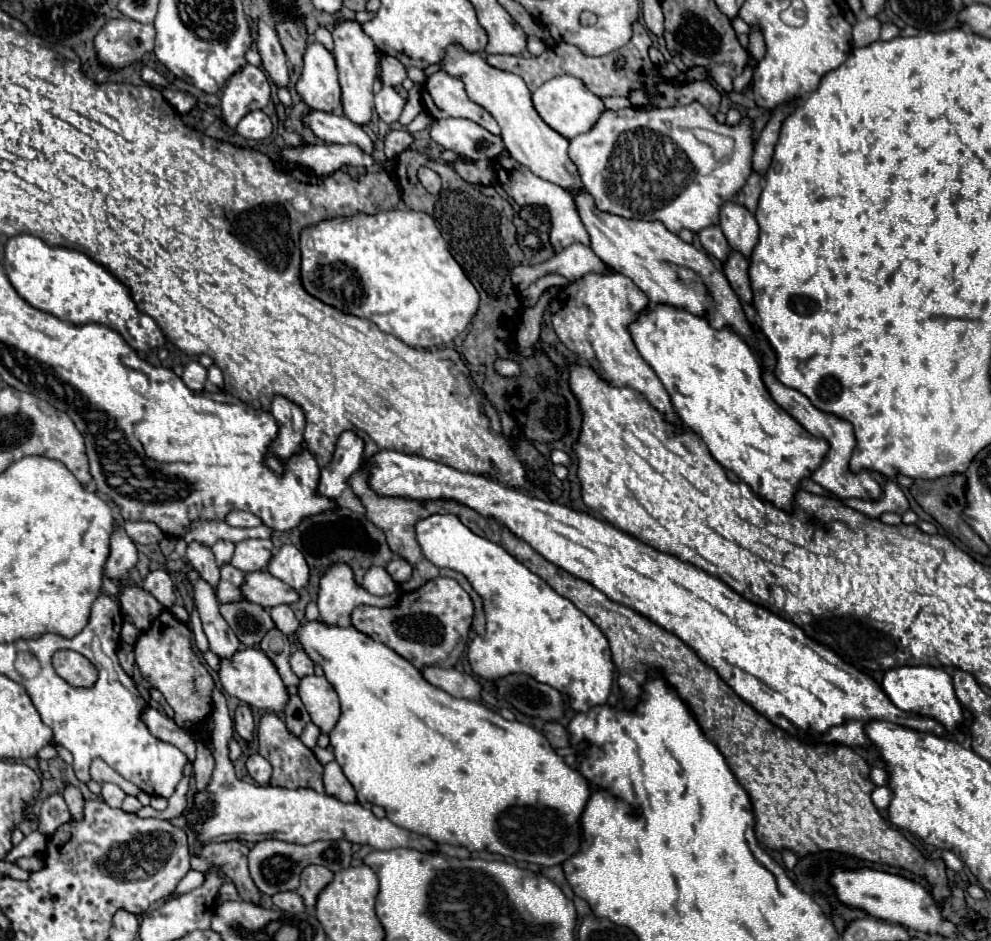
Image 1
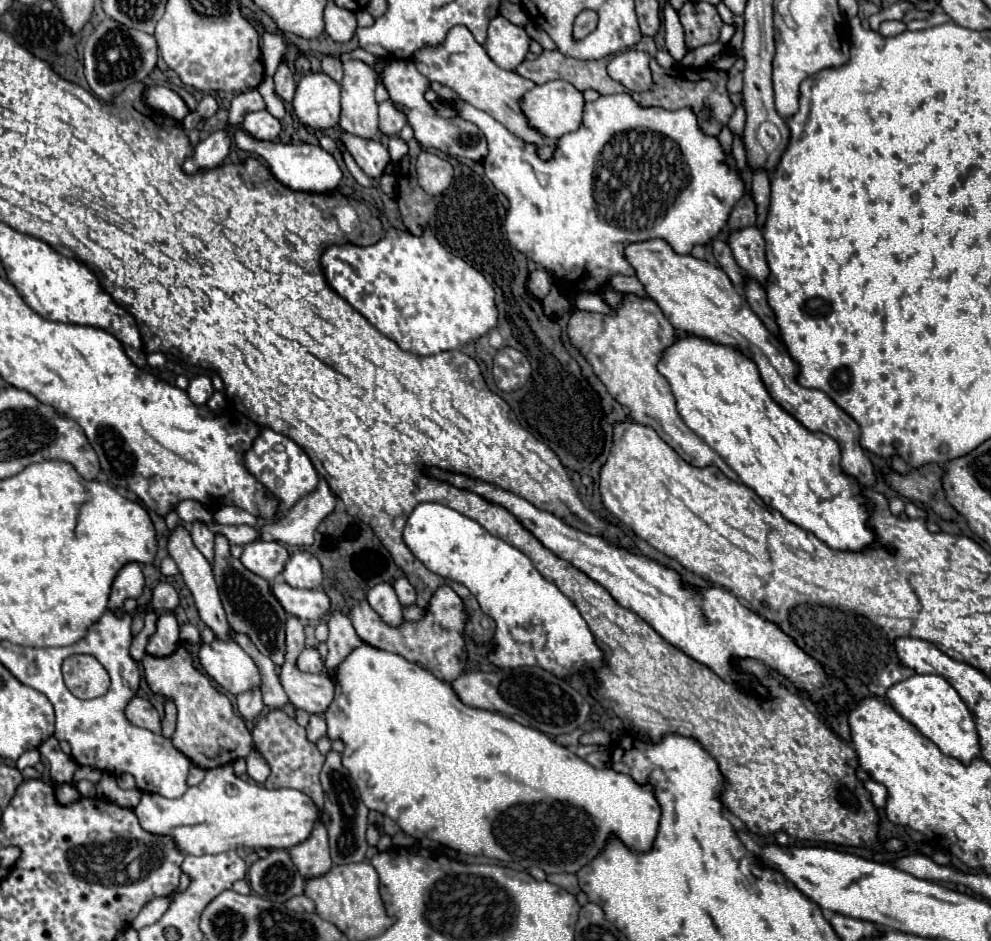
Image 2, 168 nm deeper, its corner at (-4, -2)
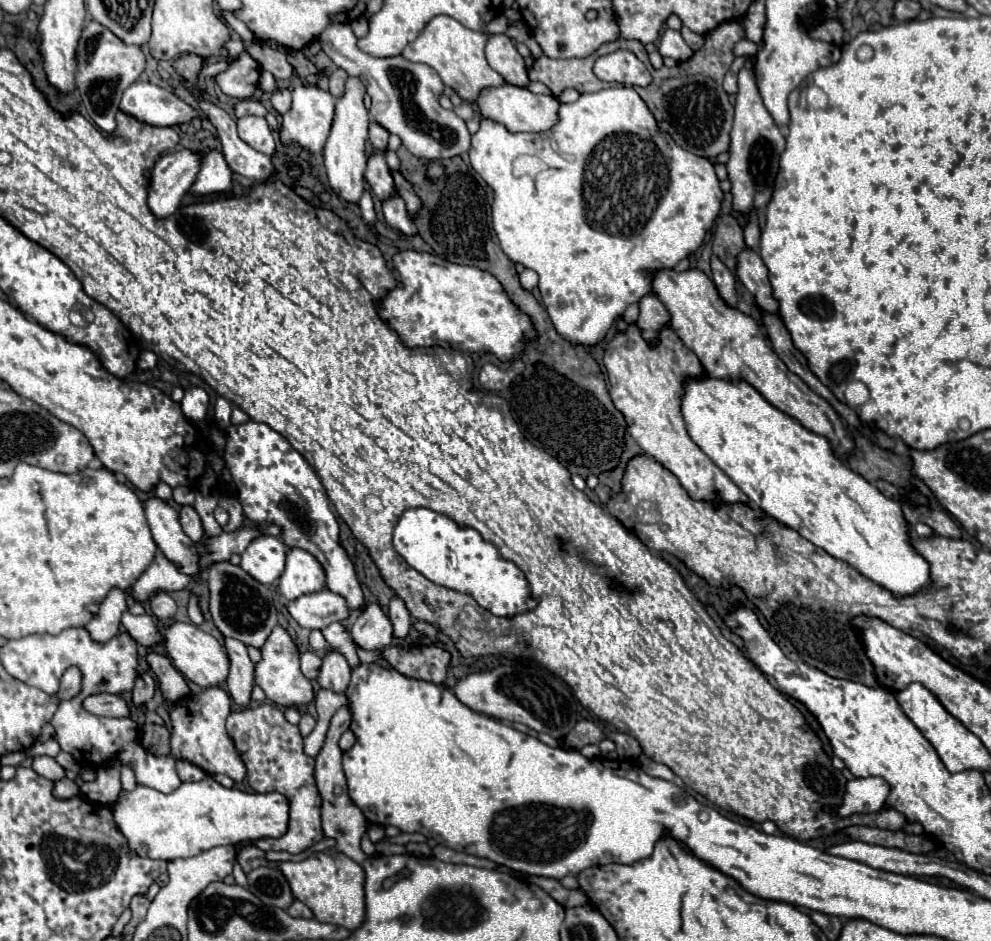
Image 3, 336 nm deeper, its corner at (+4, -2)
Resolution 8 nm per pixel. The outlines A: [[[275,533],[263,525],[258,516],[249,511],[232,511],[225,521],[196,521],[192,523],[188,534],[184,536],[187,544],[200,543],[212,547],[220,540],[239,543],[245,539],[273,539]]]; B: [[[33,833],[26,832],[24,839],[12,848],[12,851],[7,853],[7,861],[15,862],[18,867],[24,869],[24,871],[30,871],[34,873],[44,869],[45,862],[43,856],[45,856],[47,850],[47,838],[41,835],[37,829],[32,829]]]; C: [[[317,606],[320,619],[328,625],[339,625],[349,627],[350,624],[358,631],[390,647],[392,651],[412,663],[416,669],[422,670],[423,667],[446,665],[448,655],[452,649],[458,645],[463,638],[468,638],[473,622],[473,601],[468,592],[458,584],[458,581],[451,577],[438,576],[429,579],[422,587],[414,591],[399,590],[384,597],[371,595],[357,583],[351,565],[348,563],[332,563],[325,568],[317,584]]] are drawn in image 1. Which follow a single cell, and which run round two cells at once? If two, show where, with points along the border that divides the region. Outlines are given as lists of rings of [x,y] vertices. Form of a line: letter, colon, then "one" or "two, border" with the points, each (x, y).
A: two, border (225, 521), (227, 524), (236, 527), (262, 525)
B: two, border (42, 857), (21, 857), (14, 861)
C: two, border (401, 590), (396, 602), (390, 606), (381, 607), (359, 604), (350, 613), (351, 623)

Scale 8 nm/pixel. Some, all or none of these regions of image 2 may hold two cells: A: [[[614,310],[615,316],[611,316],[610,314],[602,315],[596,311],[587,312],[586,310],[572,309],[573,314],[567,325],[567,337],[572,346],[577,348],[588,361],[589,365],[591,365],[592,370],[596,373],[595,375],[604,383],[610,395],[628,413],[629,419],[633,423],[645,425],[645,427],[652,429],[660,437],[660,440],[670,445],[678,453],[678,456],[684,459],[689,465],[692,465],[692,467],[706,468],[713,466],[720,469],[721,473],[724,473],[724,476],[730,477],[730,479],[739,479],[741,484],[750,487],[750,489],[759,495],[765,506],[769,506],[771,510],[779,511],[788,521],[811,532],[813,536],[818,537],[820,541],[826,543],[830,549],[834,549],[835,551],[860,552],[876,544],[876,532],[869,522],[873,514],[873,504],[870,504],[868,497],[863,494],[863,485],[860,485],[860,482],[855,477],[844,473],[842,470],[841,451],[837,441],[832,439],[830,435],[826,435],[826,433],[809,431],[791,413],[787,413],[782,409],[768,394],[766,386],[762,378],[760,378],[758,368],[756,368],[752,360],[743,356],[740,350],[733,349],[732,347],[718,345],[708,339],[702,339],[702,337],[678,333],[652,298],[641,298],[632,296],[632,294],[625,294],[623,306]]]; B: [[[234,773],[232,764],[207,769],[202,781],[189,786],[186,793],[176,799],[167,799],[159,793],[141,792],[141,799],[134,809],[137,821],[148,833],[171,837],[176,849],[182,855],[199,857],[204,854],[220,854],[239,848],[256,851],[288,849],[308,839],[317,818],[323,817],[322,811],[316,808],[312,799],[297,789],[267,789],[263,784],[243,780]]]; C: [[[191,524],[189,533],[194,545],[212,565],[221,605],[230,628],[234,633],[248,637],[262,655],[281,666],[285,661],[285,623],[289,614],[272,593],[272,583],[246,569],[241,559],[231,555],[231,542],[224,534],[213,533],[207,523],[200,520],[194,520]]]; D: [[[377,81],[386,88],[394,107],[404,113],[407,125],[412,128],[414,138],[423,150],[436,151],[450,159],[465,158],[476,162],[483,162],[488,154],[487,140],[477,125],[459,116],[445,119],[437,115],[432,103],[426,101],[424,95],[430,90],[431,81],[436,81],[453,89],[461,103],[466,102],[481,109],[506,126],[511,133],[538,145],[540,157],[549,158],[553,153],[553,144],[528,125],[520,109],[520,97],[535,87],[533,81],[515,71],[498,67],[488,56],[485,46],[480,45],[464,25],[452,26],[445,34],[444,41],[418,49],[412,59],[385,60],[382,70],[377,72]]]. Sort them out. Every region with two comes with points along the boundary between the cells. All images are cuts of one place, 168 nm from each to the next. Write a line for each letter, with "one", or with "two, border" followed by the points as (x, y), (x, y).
A: two, border (678, 333), (657, 362), (657, 370), (669, 384), (675, 409), (683, 422), (739, 478)
B: one
C: two, border (215, 534), (212, 538), (213, 552), (211, 564)
D: two, border (411, 59), (412, 63), (430, 81)

